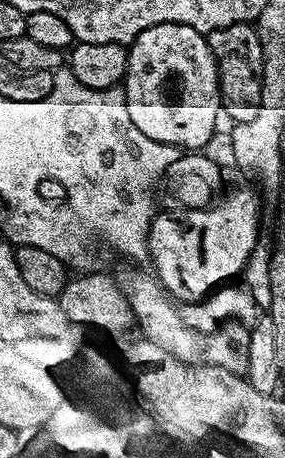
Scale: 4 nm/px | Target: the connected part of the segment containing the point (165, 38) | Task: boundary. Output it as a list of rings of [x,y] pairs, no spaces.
[[[164,23],[151,25],[134,37],[127,47],[129,60],[123,80],[123,94],[127,113],[135,121],[135,129],[151,141],[169,143],[178,149],[193,153],[205,149],[213,139],[213,130],[217,127],[217,115],[222,114],[219,77],[217,76],[217,58],[211,53],[208,38],[202,32],[191,29],[191,25]]]

